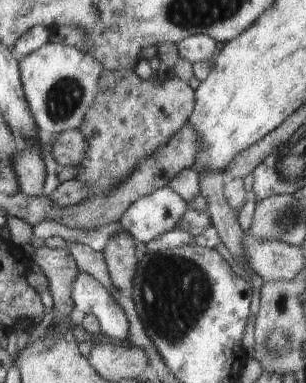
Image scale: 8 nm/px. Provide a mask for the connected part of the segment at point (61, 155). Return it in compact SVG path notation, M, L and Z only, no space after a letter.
M65 130L60 133L51 151L59 167L77 166L86 157L87 139L80 130Z

